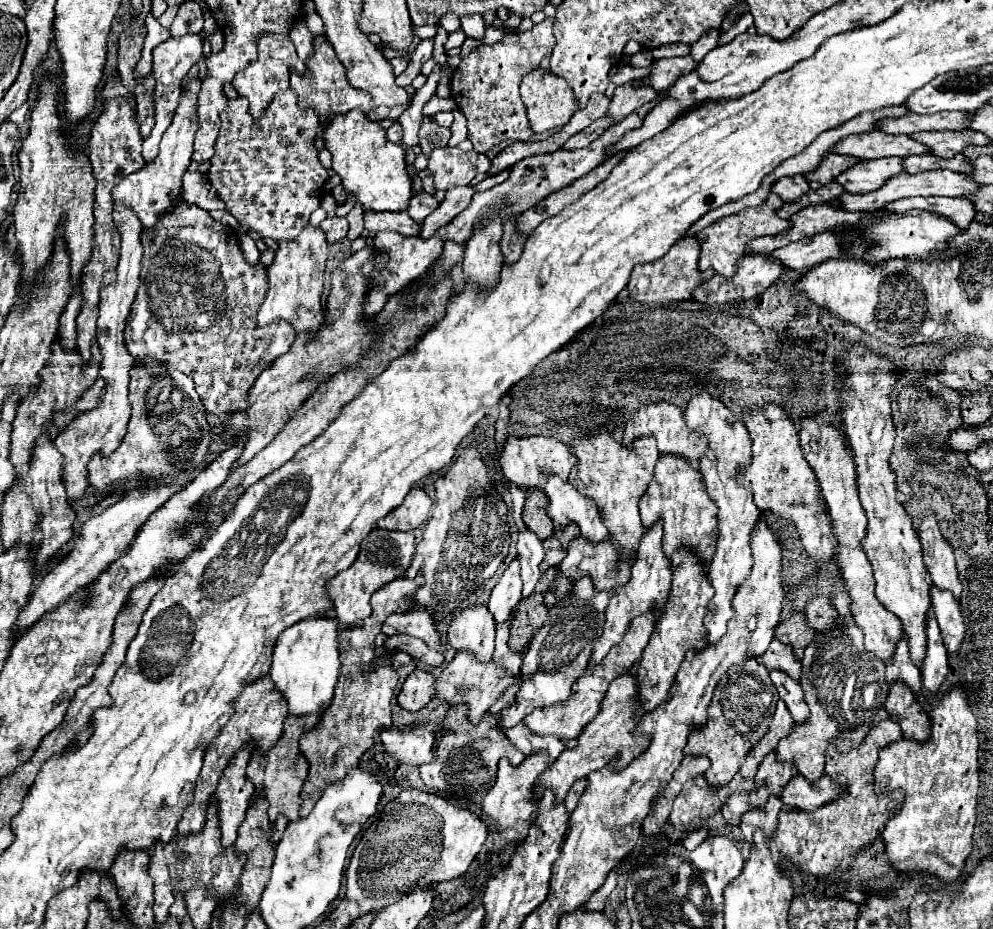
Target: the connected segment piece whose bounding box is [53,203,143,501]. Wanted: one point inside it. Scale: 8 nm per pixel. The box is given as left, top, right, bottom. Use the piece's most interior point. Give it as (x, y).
(100, 429)

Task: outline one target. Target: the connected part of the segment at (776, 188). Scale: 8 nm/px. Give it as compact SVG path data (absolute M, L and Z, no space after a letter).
M791 175L791 177L781 177L773 183L771 193L777 193L783 201L795 201L803 193L807 193L809 185L803 175Z

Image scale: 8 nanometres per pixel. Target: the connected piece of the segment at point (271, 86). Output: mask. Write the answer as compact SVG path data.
M261 35L259 37L257 59L251 61L251 65L247 65L247 69L239 71L235 75L235 79L231 81L231 85L235 87L235 91L241 97L247 97L251 115L255 119L259 119L263 115L263 109L267 109L267 105L271 103L271 97L275 97L275 93L279 93L279 91L289 87L291 71L303 73L303 69L305 69L305 63L297 57L295 45L289 39L289 35Z

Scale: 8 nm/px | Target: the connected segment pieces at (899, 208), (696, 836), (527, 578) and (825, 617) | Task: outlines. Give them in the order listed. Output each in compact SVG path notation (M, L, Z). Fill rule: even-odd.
M911 197L911 199L899 199L893 203L887 203L885 209L889 211L897 211L897 213L905 213L909 209L923 209L935 215L941 215L945 219L949 219L951 223L959 225L961 229L973 223L973 215L975 209L971 205L969 199L965 197Z
M700 828L692 833L688 834L687 837L685 836L683 839L678 840L685 849L688 851L693 851L696 847L698 847L708 835L707 828Z
M521 531L517 541L517 551L521 557L521 579L523 579L523 597L535 591L535 583L541 577L539 565L545 557L541 541L531 531Z
M815 597L815 599L807 601L805 617L807 617L807 625L811 629L819 629L819 631L825 631L829 625L839 621L837 611L835 611L835 607L829 605L827 597Z

